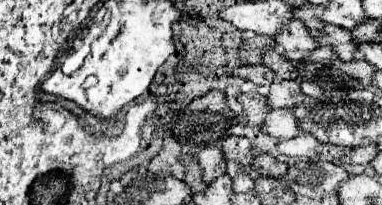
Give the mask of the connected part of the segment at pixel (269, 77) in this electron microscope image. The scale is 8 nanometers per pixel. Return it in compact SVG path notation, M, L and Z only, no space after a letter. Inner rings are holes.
M258 64L258 66L240 66L234 74L242 76L242 78L248 78L254 84L272 84L272 80L274 80L274 70L270 70L264 64Z

